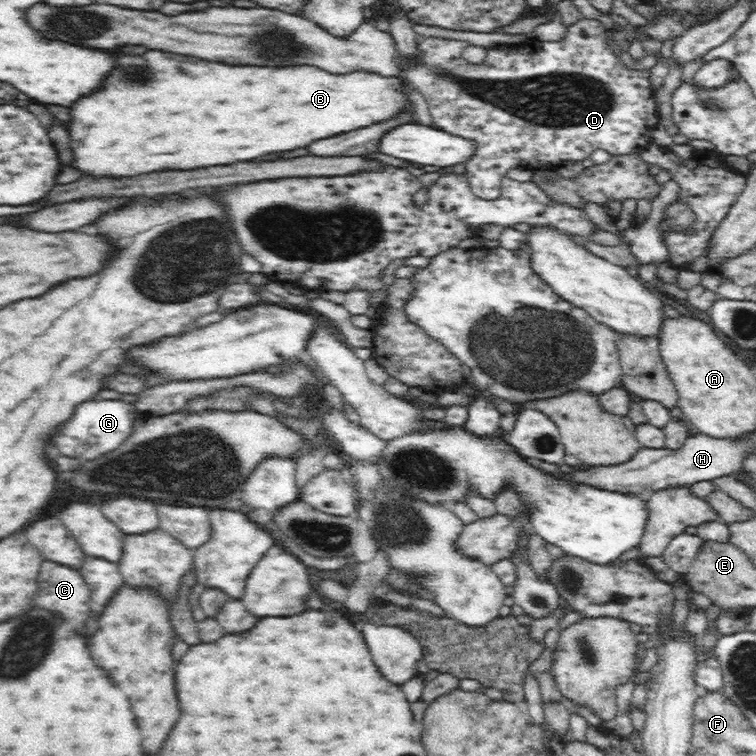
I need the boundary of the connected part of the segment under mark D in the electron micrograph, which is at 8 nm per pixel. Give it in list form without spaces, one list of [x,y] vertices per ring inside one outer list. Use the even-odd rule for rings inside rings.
[[[583,18],[571,27],[567,27],[566,34],[560,40],[527,40],[518,45],[508,46],[507,48],[485,48],[485,57],[481,63],[470,63],[462,57],[462,52],[469,42],[465,40],[443,39],[436,37],[419,36],[417,46],[421,50],[418,58],[414,58],[412,62],[405,62],[405,58],[398,58],[398,68],[402,76],[411,82],[422,94],[428,102],[428,111],[432,120],[432,126],[455,134],[455,136],[462,136],[463,138],[471,138],[474,140],[474,145],[477,149],[474,150],[473,157],[470,157],[465,162],[466,178],[470,183],[472,193],[478,198],[484,200],[494,200],[500,196],[500,188],[502,180],[506,177],[506,172],[510,168],[517,166],[530,168],[546,168],[546,166],[560,166],[566,160],[582,160],[586,156],[590,156],[596,148],[601,148],[612,154],[630,154],[630,151],[640,150],[642,147],[648,146],[652,143],[650,132],[659,124],[658,116],[658,102],[655,96],[655,91],[650,83],[649,69],[635,69],[628,67],[622,63],[620,57],[614,53],[614,48],[610,48],[608,43],[608,31],[604,29],[604,25],[598,20]]]

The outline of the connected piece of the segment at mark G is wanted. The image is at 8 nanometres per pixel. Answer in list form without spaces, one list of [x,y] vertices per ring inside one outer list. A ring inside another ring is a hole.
[[[94,400],[86,401],[76,406],[74,416],[64,424],[64,428],[54,436],[54,448],[70,458],[94,460],[100,454],[116,450],[123,440],[132,434],[134,421],[141,418],[140,412],[132,403],[123,400]]]

